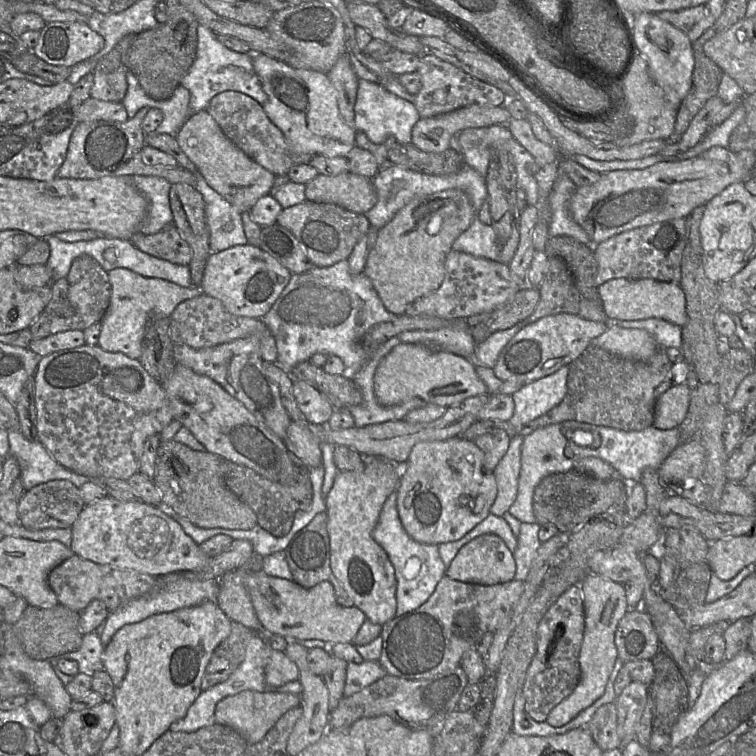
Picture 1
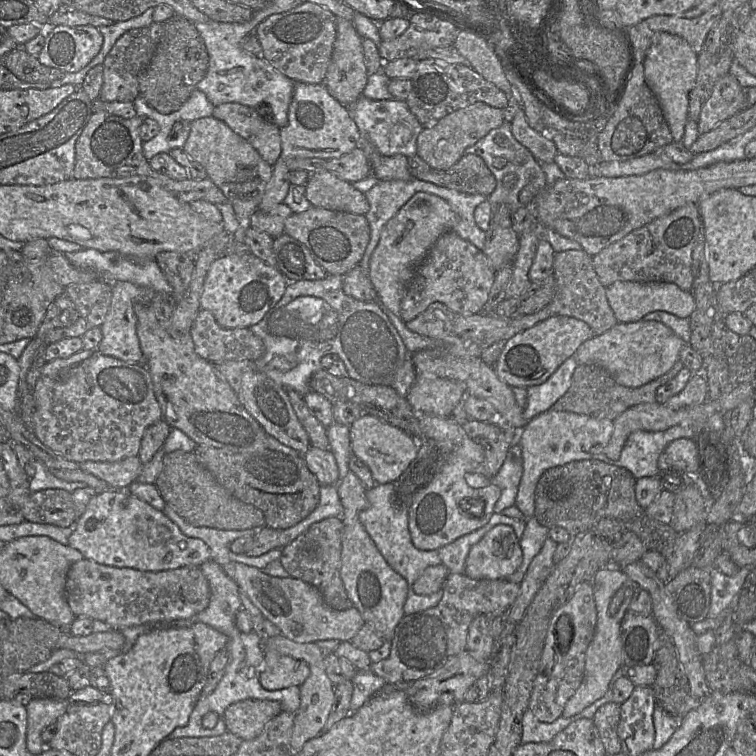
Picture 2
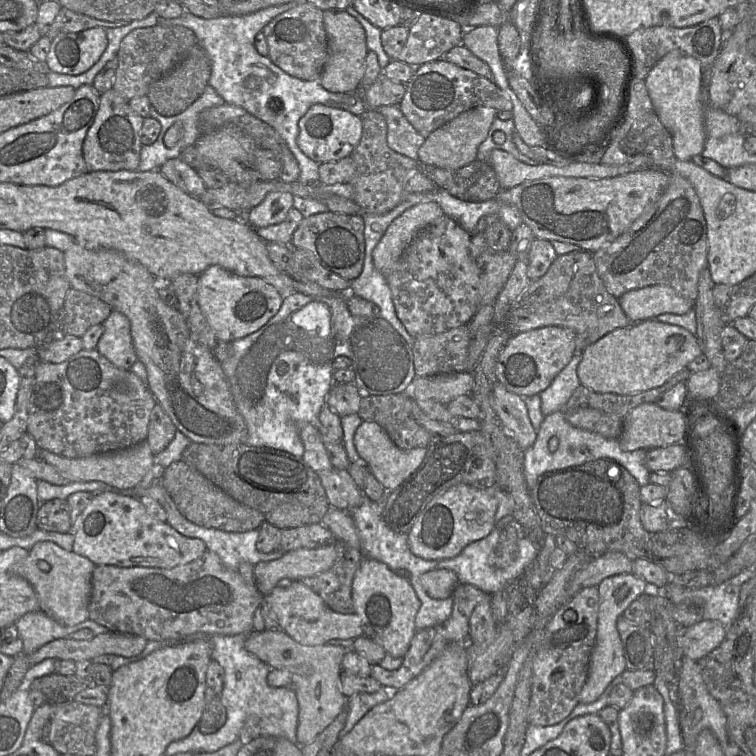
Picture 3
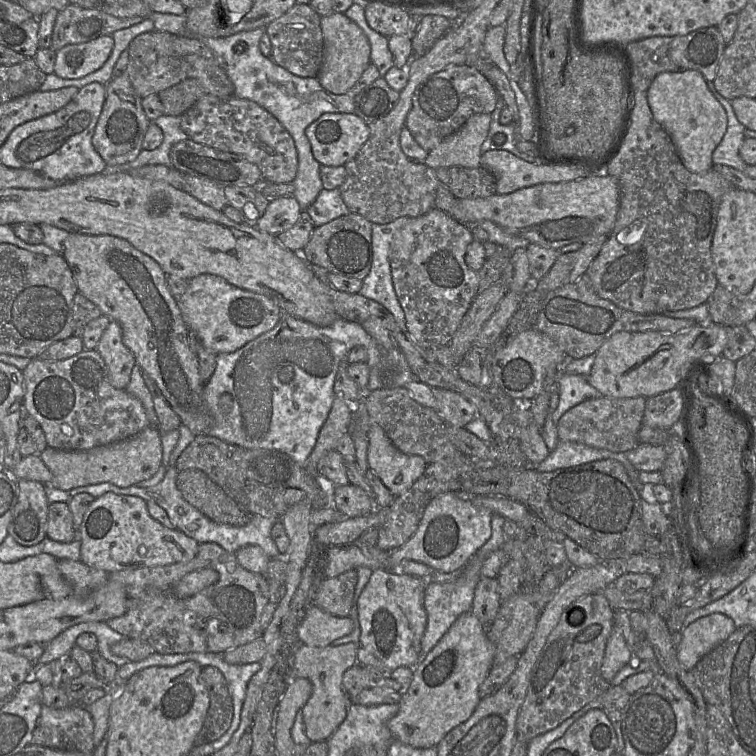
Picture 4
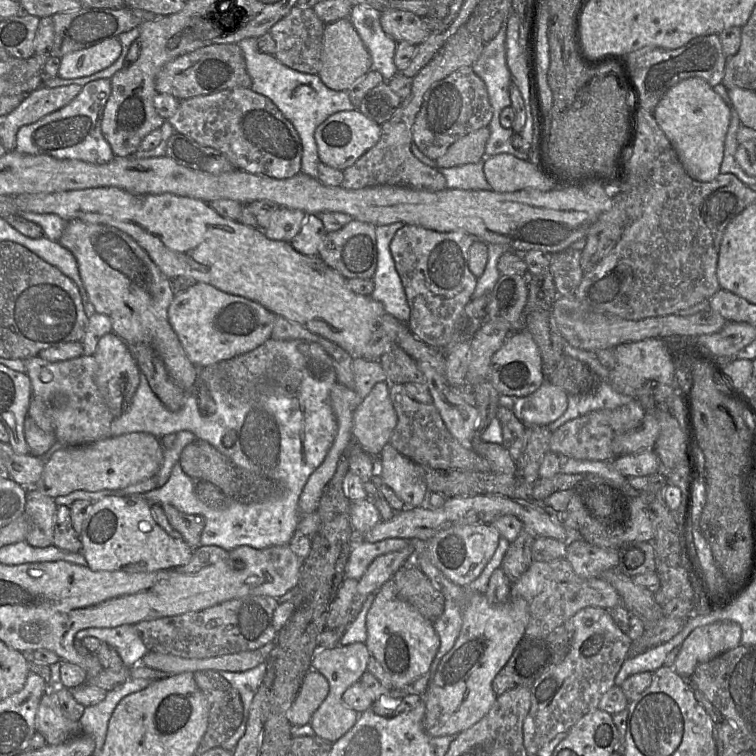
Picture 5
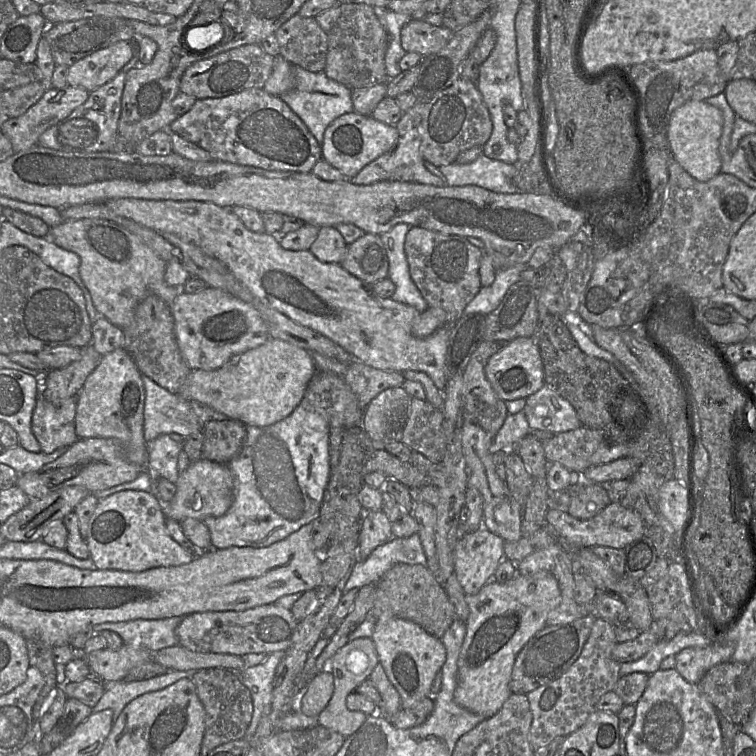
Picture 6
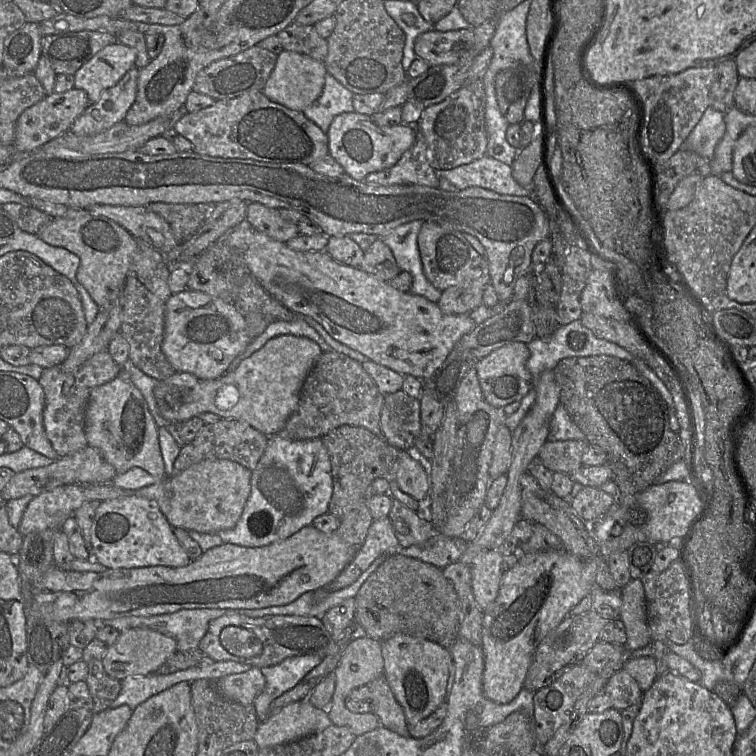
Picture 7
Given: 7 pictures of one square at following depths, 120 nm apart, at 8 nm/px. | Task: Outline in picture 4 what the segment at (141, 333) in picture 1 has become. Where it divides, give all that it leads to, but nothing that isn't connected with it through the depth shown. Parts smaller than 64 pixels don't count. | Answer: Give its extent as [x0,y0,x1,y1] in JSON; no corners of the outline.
[96,321,136,389]

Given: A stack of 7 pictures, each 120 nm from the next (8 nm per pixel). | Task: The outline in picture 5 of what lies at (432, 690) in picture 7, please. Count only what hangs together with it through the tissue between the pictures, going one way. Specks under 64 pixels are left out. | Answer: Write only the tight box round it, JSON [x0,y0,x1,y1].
[366,579,440,690]

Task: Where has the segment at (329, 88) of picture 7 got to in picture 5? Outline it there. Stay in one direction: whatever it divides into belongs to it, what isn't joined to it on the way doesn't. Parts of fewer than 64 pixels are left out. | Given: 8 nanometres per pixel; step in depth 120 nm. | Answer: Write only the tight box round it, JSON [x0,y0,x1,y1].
[237,38,356,179]

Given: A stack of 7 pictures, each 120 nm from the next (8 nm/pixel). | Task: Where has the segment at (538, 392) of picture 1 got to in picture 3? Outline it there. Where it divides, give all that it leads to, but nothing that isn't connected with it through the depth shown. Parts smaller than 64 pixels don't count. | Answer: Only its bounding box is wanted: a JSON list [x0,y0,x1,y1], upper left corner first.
[539,354,581,416]

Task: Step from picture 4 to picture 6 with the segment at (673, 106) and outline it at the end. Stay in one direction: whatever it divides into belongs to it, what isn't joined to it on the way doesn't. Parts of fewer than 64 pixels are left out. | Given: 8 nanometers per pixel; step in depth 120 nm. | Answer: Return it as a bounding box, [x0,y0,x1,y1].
[666,101,722,181]

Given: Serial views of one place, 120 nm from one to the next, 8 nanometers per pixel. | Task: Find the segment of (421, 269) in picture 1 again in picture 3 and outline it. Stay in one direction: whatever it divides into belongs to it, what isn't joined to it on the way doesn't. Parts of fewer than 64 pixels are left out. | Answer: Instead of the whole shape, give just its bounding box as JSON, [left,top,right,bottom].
[372,201,442,277]

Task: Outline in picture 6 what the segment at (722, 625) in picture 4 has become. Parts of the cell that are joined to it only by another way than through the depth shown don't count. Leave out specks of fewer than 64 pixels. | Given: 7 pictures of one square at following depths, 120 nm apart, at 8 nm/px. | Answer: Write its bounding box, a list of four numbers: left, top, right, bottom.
[675,642,733,684]

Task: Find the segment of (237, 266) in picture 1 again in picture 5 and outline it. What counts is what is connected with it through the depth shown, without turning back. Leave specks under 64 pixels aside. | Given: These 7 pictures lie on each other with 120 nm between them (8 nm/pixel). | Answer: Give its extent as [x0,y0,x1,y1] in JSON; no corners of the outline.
[168,282,276,368]

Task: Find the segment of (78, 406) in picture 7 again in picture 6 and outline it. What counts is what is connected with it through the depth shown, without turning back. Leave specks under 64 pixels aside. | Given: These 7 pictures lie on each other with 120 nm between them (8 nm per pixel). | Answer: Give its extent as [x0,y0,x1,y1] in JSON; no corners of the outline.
[31,394,79,453]

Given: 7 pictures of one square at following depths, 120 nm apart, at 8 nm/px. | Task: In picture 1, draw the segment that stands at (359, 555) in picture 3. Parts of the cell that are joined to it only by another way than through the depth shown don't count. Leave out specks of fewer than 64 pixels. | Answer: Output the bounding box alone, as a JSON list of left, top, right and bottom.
[284,512,354,607]

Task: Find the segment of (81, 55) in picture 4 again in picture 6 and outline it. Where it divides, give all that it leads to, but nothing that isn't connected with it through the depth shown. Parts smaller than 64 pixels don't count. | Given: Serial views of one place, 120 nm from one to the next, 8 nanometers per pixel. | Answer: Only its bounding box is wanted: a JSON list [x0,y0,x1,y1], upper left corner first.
[67,42,131,92]

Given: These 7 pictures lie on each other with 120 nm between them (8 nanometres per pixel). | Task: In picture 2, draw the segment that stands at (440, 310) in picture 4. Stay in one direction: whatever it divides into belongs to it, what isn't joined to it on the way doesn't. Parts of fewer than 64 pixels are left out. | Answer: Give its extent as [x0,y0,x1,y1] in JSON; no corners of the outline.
[400,230,496,323]

